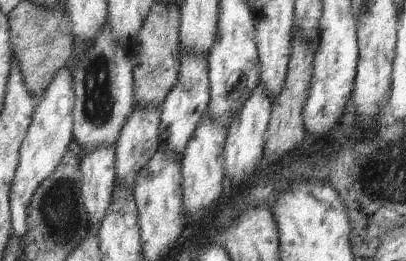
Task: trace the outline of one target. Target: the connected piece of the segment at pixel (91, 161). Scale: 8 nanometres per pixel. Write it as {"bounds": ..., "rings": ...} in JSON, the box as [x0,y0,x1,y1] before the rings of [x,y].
{"bounds":[82,144,117,234],"rings":[[[117,144],[86,152],[82,160],[83,201],[94,234],[100,230],[104,216],[112,204],[117,184]]]}

